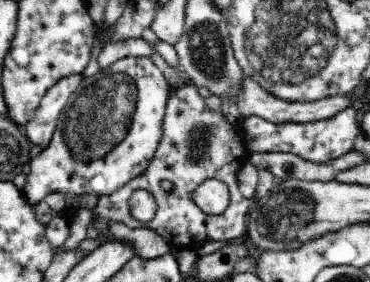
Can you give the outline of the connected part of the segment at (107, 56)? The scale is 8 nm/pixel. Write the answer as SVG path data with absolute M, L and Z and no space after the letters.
M142 38L117 39L103 46L97 61L99 68L104 69L121 58L129 56L148 57L151 53L154 53L152 46Z

